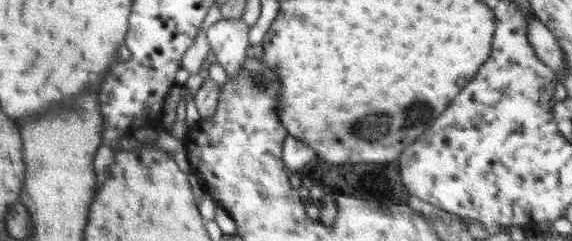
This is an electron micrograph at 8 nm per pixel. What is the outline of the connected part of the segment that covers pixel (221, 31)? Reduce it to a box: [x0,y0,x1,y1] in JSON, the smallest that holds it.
[206,19,251,80]

